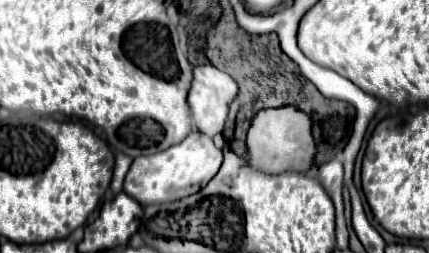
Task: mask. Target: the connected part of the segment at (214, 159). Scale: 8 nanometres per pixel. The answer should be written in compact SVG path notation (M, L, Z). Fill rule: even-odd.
M191 131L181 143L159 151L149 157L133 159L133 165L125 177L123 191L137 199L143 207L153 203L167 203L173 199L181 199L193 191L199 191L213 175L219 171L223 161L223 153L213 145L211 137L203 135L201 131Z

